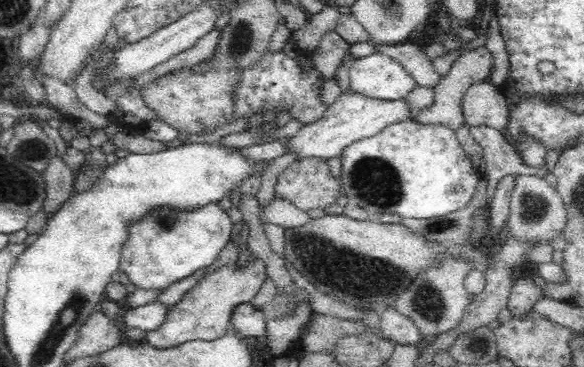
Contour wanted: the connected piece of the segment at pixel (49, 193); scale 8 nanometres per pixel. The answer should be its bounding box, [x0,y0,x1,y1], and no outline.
[43,155,74,214]

